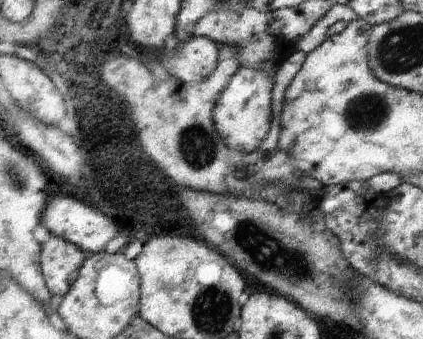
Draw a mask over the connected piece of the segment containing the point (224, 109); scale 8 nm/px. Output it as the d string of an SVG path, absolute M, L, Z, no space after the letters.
M238 66L236 73L230 78L228 87L218 95L216 105L213 105L213 125L220 134L222 141L232 151L238 153L252 153L259 150L259 146L270 131L272 123L272 79L262 69L248 69Z

